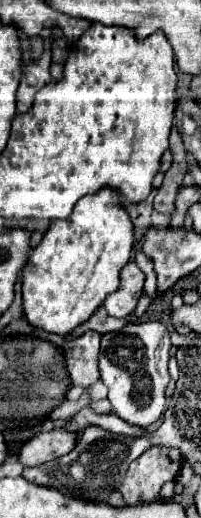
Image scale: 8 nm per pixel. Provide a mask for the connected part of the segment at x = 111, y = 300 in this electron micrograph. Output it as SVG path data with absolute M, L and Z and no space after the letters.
M135 261L127 263L121 273L121 285L115 293L107 297L103 307L111 317L127 317L135 311L139 297L143 295L143 283L145 283L145 273L139 269Z

